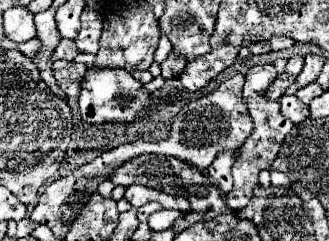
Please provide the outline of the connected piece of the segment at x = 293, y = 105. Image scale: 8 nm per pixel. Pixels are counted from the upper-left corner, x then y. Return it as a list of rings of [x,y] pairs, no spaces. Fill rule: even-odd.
[[[282,95],[278,103],[280,103],[280,113],[294,125],[302,123],[308,117],[308,105],[304,105],[296,95]]]

